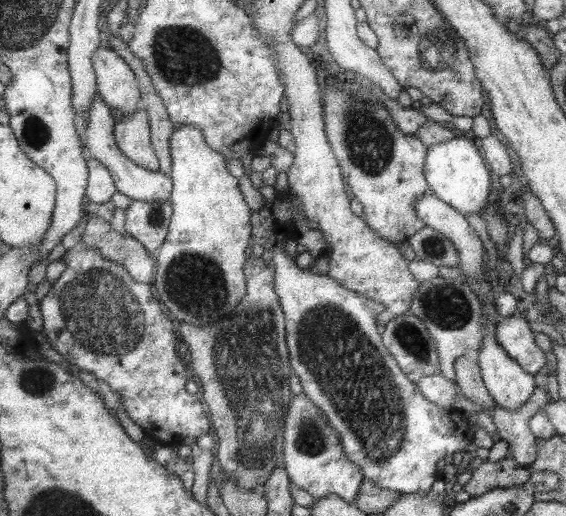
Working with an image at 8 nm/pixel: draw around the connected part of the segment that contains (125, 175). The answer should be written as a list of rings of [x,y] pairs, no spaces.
[[[98,94],[93,97],[91,107],[87,109],[88,120],[83,130],[83,148],[88,158],[97,159],[110,172],[117,192],[125,195],[133,201],[159,203],[168,202],[173,189],[173,182],[170,176],[160,173],[158,170],[153,172],[137,166],[126,157],[114,143],[114,127],[117,122],[112,117],[109,106],[99,99]]]

